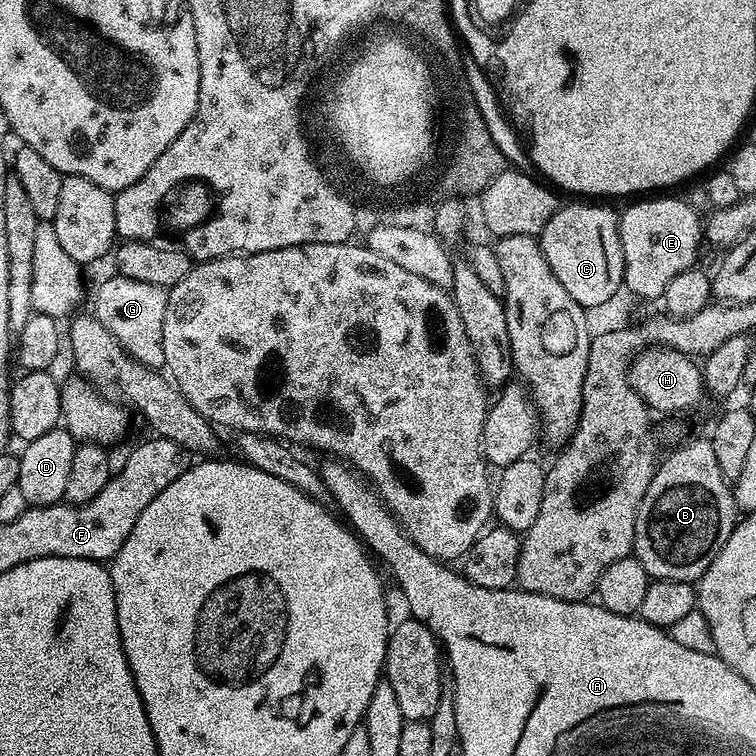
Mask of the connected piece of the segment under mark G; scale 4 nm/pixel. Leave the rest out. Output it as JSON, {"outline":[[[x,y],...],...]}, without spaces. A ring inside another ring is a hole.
{"outline":[[[119,274],[102,281],[97,290],[92,314],[106,330],[118,338],[129,356],[148,368],[165,369],[165,351],[162,345],[162,327],[165,321],[168,291],[154,283],[141,282]]]}

